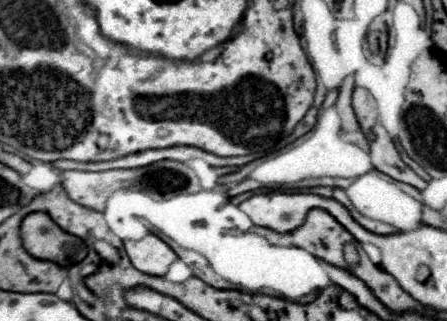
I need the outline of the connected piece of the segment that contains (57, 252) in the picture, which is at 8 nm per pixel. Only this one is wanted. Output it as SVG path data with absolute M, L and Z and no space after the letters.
M33 212L23 220L21 238L31 256L51 260L63 268L75 266L87 256L85 242L63 232L45 212Z

